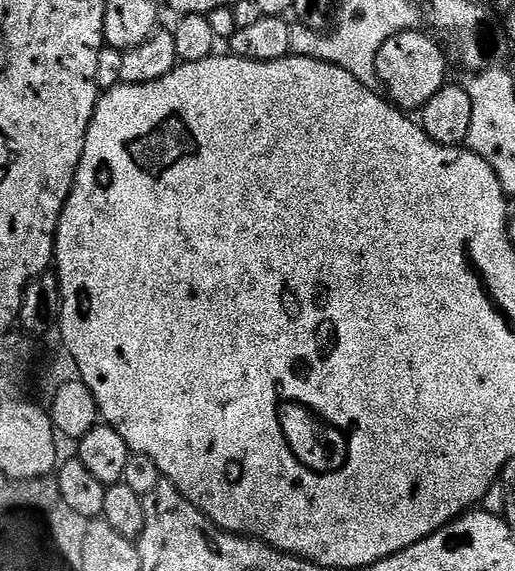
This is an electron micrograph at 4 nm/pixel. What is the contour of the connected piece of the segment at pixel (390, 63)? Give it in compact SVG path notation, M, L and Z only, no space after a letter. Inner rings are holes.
M422 32L392 35L392 39L388 39L388 43L384 43L376 55L376 71L381 88L385 96L403 111L420 111L448 81L446 57L441 47L429 37L429 32Z

